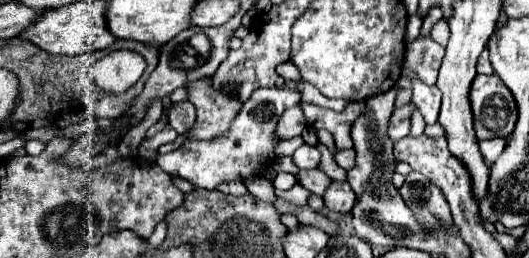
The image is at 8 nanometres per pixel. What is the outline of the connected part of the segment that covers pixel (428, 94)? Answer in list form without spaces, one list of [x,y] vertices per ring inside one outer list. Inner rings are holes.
[[[407,67],[403,69],[403,75],[413,81],[413,103],[419,109],[419,113],[425,117],[425,123],[431,125],[439,117],[439,107],[441,107],[441,95],[435,85],[425,85],[423,81],[417,79],[413,71]]]

